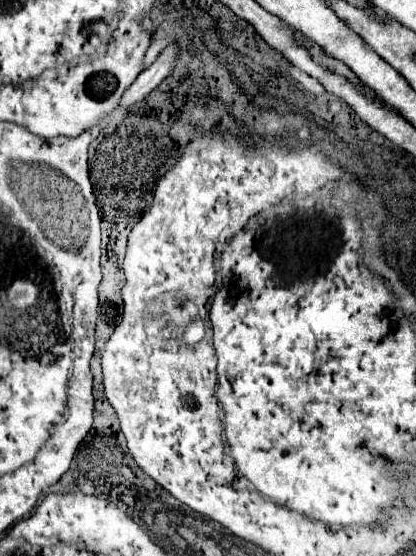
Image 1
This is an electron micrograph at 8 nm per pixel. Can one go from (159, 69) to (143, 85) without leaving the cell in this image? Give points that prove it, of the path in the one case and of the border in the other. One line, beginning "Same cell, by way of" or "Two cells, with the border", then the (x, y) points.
Same cell, by way of (154, 80)

